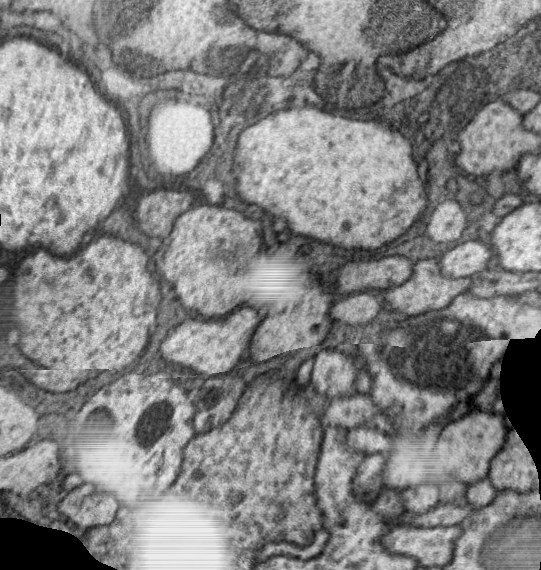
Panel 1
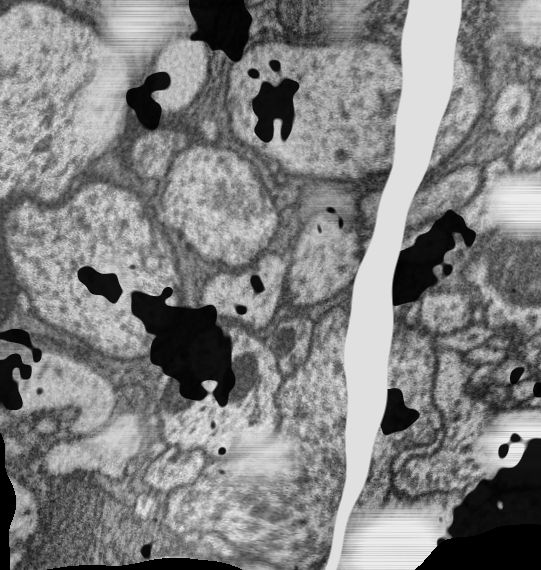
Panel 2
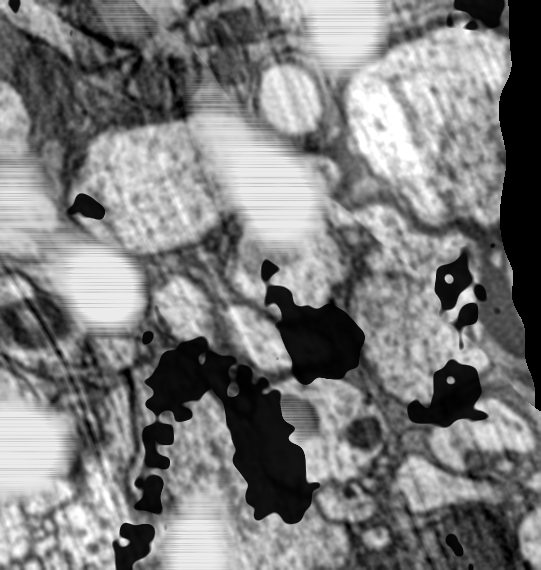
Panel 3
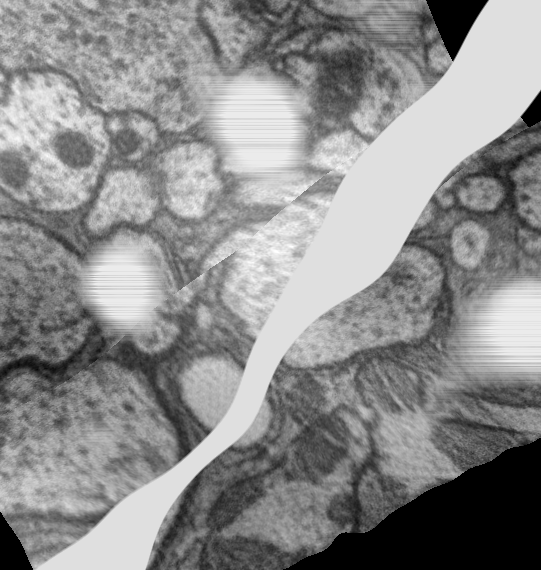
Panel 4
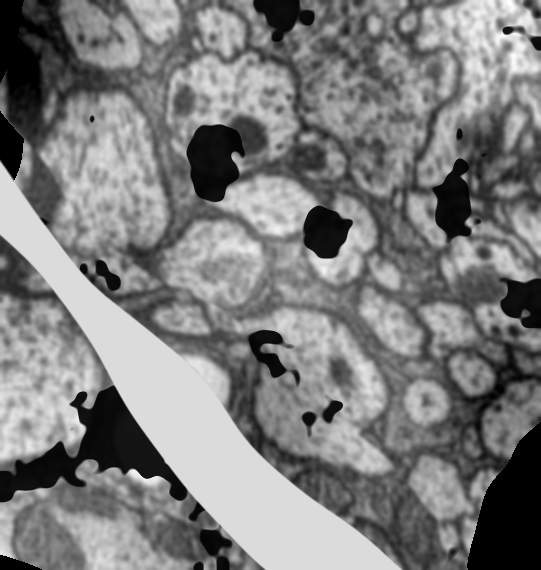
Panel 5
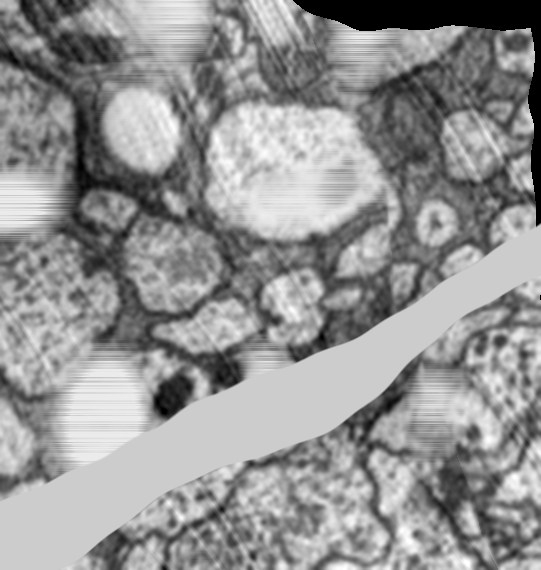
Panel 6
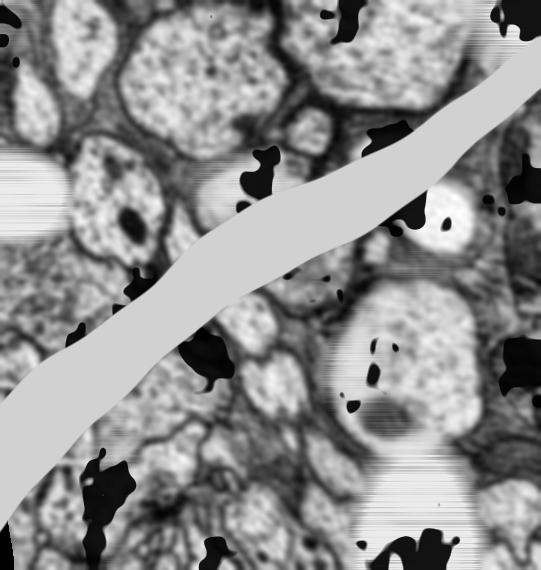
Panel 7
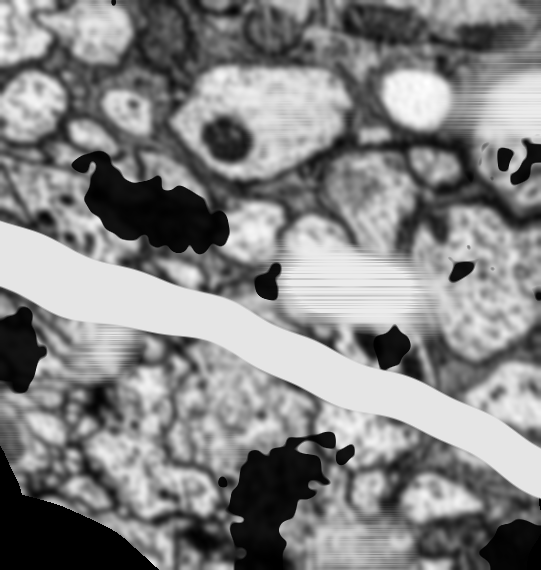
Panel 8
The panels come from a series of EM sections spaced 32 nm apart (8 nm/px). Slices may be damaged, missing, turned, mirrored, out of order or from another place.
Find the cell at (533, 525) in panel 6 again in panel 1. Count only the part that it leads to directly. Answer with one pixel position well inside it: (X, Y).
(450, 492)

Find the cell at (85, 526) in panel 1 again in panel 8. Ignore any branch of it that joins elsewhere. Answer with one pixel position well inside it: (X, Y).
(371, 491)

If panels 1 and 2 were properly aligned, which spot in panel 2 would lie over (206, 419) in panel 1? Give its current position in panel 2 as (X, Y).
(288, 362)

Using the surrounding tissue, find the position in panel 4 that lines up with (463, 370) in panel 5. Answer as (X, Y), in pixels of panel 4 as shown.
(474, 195)

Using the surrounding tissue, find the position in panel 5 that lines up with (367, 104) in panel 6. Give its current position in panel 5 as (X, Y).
(379, 513)

